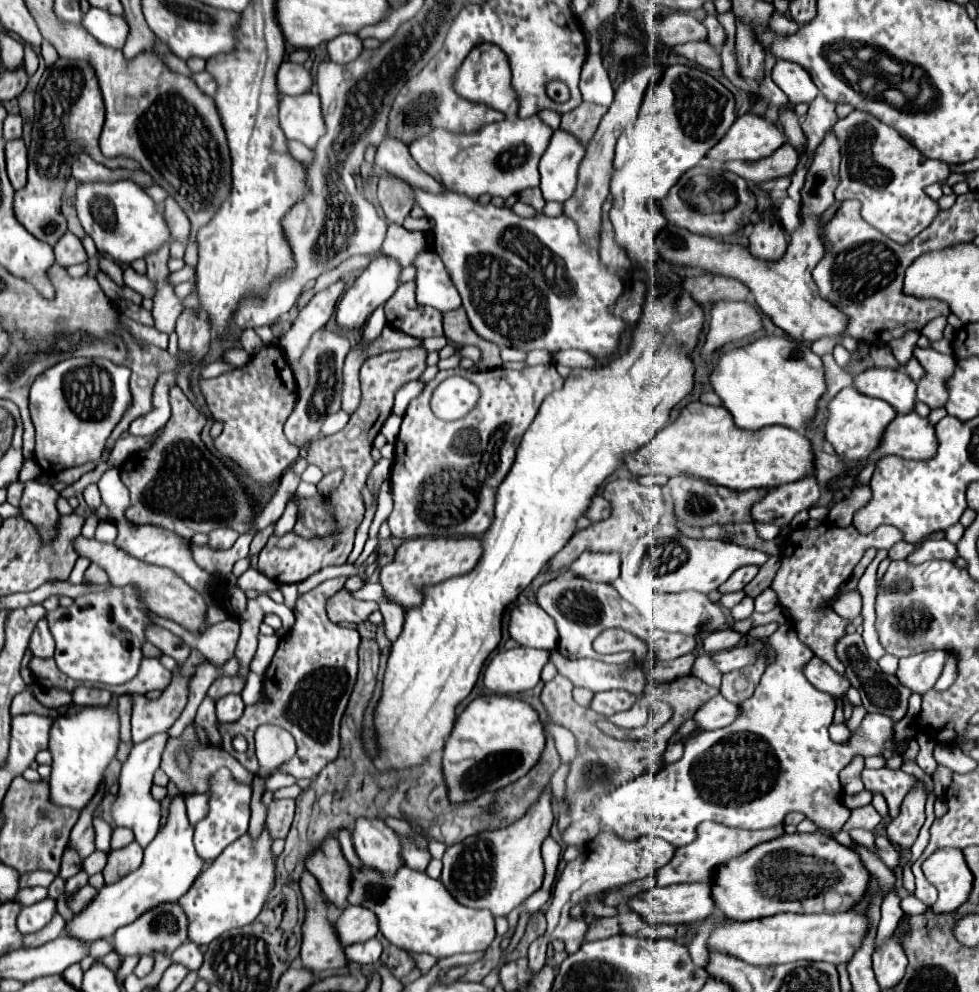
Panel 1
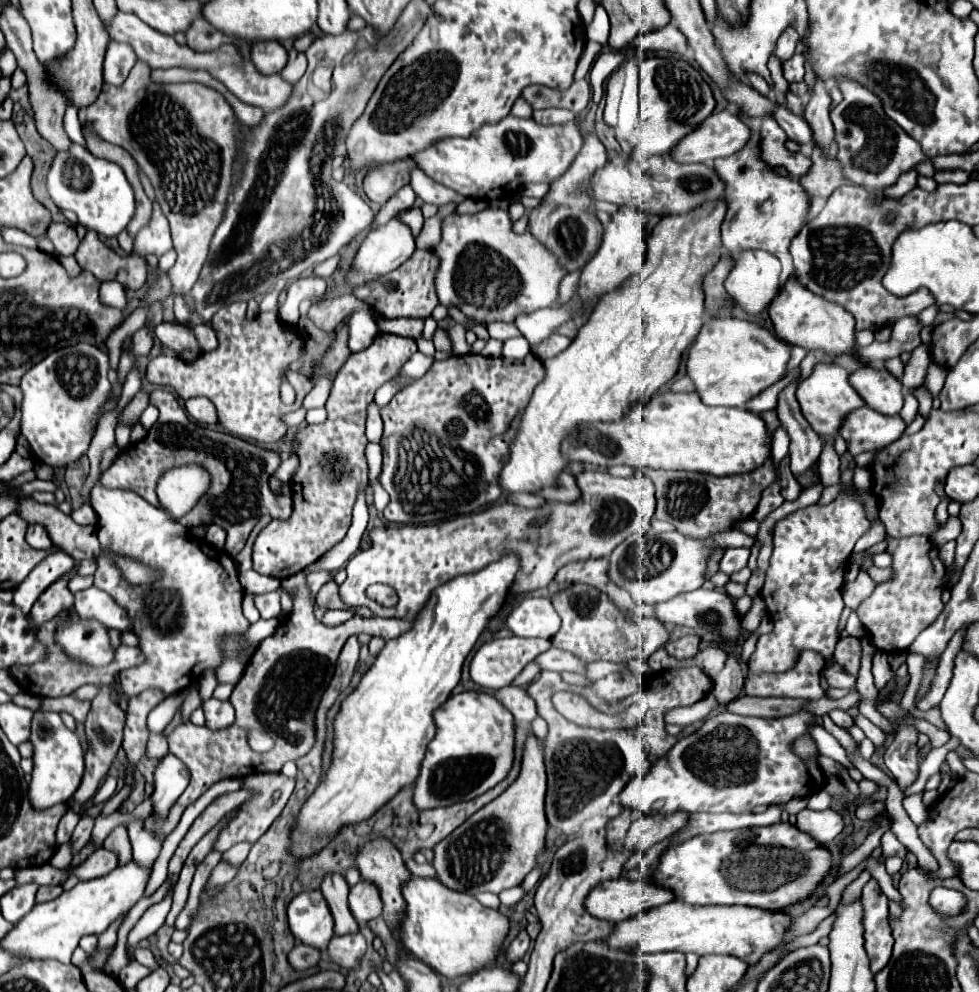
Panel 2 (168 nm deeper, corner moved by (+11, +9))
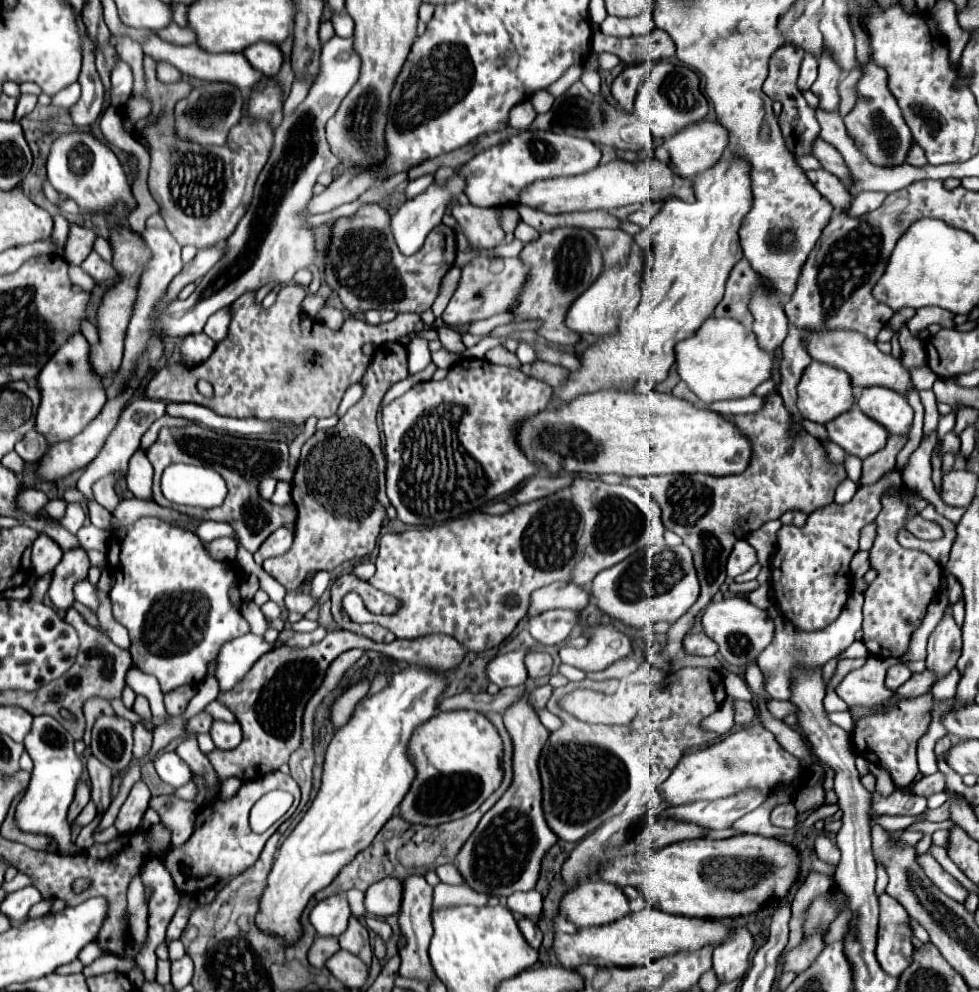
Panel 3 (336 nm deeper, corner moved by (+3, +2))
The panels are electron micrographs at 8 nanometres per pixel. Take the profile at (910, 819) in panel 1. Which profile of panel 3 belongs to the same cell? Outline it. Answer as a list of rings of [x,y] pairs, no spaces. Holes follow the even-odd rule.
[[[943,615],[927,643],[927,667],[937,669],[937,677],[941,679],[949,669],[957,665],[957,657],[961,653],[961,629],[953,621],[953,615]]]

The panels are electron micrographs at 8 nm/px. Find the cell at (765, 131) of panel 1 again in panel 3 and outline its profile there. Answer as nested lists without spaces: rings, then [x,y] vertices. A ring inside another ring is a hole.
[[[699,121],[697,125],[689,125],[689,129],[683,129],[681,133],[675,133],[671,139],[663,141],[655,149],[653,157],[659,161],[665,161],[675,175],[683,179],[691,179],[697,173],[713,167],[723,155],[723,149],[727,147],[727,143],[729,143],[729,133],[727,129],[723,129],[723,125],[711,123],[711,121]]]

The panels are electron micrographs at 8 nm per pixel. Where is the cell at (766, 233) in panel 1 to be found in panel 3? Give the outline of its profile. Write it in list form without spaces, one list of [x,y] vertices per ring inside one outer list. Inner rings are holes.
[[[763,281],[763,285],[767,289],[767,295],[757,291],[757,293],[753,293],[753,301],[751,301],[751,313],[755,317],[753,333],[757,335],[757,343],[763,351],[775,353],[775,349],[785,339],[789,323],[787,323],[783,307],[781,307],[779,299],[775,297],[775,293],[771,291],[769,283]]]

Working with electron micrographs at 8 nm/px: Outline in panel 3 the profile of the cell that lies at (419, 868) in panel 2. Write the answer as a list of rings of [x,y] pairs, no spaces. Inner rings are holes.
[[[439,883],[433,890],[433,908],[440,907],[459,907],[459,905],[477,905],[483,907],[487,903],[485,893],[477,893],[469,889],[469,885],[445,885]]]

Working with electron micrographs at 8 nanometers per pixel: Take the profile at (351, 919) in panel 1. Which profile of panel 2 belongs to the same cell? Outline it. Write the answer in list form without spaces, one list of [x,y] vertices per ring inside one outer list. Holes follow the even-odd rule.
[[[361,880],[349,890],[349,908],[359,924],[381,916],[383,912],[381,904],[383,902],[377,894],[377,886],[369,886],[365,880]]]

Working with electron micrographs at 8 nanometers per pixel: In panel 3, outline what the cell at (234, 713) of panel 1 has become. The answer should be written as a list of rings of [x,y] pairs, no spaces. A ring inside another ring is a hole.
[[[213,721],[211,727],[211,739],[217,749],[235,749],[241,743],[241,727],[239,723],[225,723],[225,721]]]

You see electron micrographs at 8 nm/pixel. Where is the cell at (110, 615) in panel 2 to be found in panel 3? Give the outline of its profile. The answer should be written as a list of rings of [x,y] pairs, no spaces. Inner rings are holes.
[[[81,579],[81,581],[75,583],[73,595],[75,595],[77,601],[81,601],[83,605],[91,607],[93,611],[97,611],[97,593],[95,593],[95,587],[87,579]]]

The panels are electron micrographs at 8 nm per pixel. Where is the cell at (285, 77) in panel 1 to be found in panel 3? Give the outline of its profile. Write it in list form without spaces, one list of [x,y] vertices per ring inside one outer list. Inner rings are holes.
[[[265,41],[257,45],[249,45],[249,49],[243,51],[245,59],[251,63],[253,69],[257,69],[261,75],[277,75],[283,65],[283,55],[277,45],[269,45]]]

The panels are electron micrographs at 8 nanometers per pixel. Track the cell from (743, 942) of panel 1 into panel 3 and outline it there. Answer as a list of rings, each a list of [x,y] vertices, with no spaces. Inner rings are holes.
[[[645,907],[637,913],[629,913],[621,917],[621,921],[613,921],[609,925],[585,927],[577,933],[557,933],[553,939],[553,951],[561,967],[577,969],[581,965],[597,965],[597,967],[635,967],[647,965],[653,959],[673,955],[677,951],[699,949],[701,945],[719,945],[729,935],[729,927],[723,923],[715,923],[709,919],[671,915],[653,907]]]

